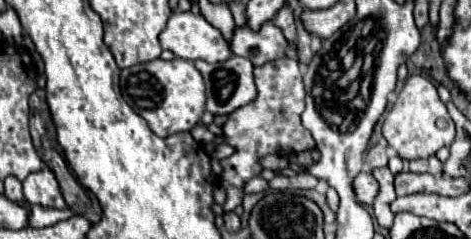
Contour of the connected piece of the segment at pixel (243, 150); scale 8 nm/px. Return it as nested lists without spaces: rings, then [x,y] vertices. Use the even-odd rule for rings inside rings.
[[[285,57],[285,59],[273,61],[273,63],[255,67],[255,85],[259,91],[257,97],[251,103],[247,103],[245,107],[239,107],[237,111],[233,111],[233,115],[229,115],[227,123],[223,125],[223,135],[213,135],[201,123],[197,123],[191,131],[193,139],[197,139],[197,143],[201,143],[201,145],[227,143],[235,149],[235,153],[231,157],[219,161],[223,167],[221,185],[227,191],[227,201],[223,205],[225,213],[229,213],[241,205],[243,187],[249,179],[261,175],[261,171],[263,171],[261,159],[265,155],[275,153],[275,155],[291,157],[291,155],[315,149],[313,137],[301,123],[301,113],[305,109],[305,89],[303,89],[303,79],[301,79],[297,59]]]

